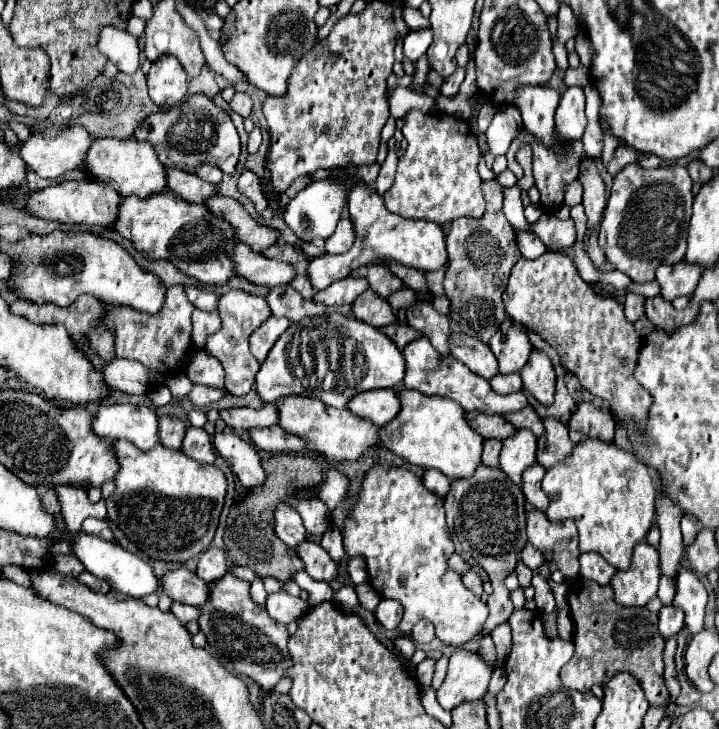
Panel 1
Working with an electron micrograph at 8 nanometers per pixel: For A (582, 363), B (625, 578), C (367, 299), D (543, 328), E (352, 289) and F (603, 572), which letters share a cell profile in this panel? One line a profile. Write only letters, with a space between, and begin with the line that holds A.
A D
B
C
E
F

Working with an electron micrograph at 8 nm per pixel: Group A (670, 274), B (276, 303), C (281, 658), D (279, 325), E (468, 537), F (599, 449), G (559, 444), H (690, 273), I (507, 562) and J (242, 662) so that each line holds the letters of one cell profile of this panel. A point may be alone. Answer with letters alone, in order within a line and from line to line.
A H
B
C J
D
E I
F
G

